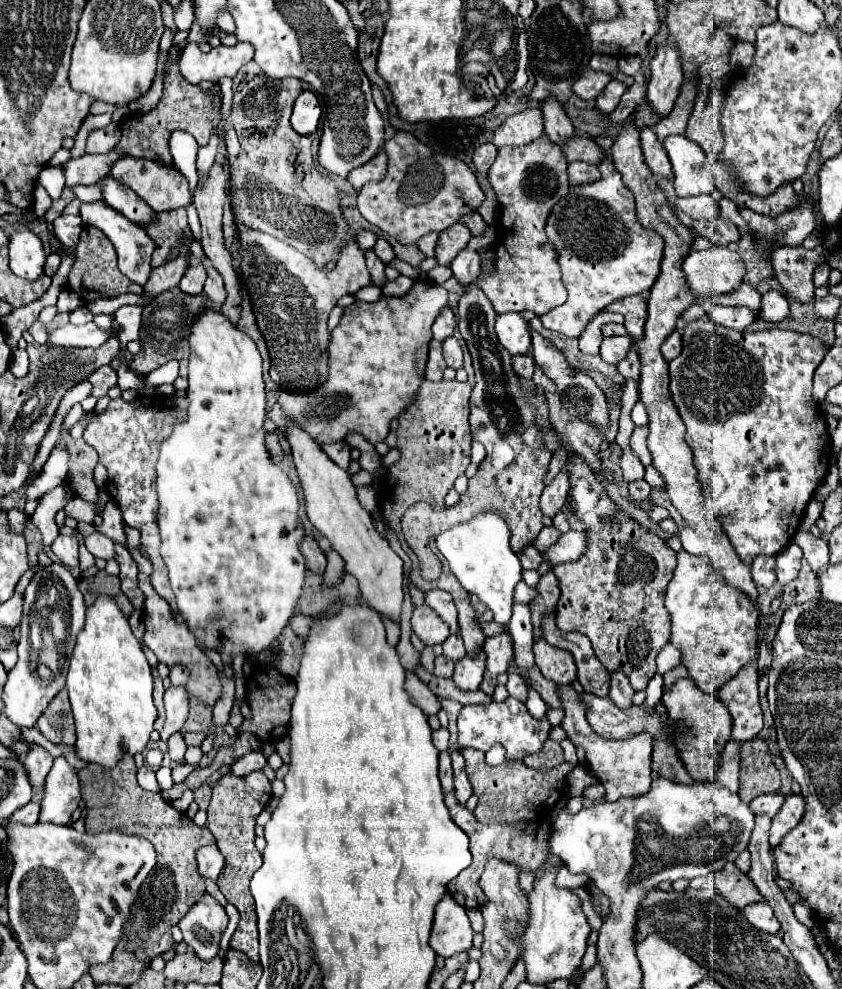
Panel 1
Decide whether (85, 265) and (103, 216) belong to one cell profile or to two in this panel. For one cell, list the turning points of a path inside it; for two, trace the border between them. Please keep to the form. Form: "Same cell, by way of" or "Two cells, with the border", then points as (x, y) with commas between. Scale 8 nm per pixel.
Two cells, with the border (83, 225), (92, 225), (104, 232), (116, 249), (120, 272), (132, 282), (143, 285)

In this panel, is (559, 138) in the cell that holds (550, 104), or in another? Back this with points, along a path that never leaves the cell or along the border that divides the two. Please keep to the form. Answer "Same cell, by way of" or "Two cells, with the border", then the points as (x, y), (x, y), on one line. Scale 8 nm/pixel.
Same cell, by way of (555, 137)

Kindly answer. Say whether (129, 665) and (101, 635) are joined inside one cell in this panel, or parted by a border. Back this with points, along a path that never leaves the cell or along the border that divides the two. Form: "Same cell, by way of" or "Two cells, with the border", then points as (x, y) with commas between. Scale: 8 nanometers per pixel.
Same cell, by way of (116, 653)

